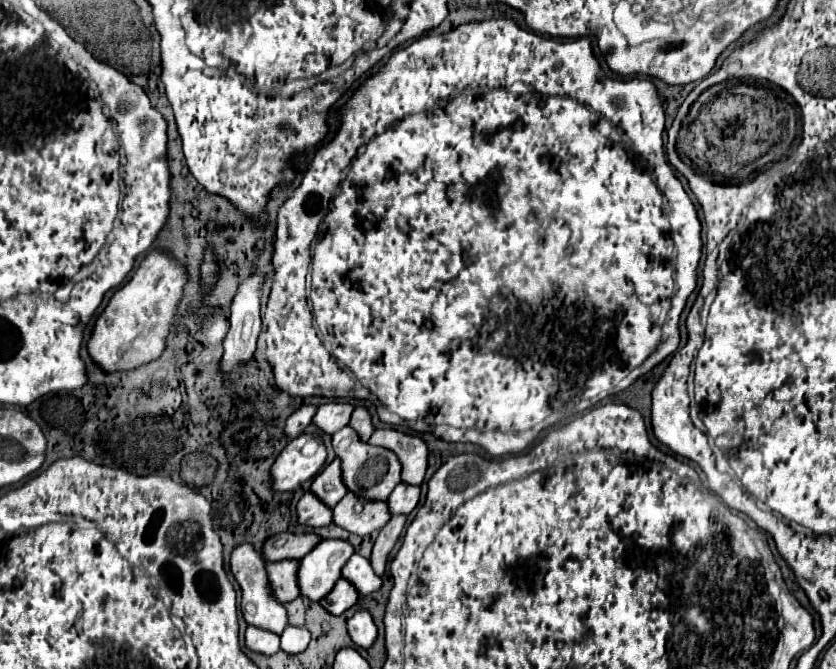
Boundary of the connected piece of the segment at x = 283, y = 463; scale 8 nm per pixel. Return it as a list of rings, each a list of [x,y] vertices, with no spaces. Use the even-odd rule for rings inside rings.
[[[307,434],[293,438],[277,456],[271,468],[271,488],[279,492],[293,492],[299,484],[311,480],[325,466],[327,450],[319,434]]]

